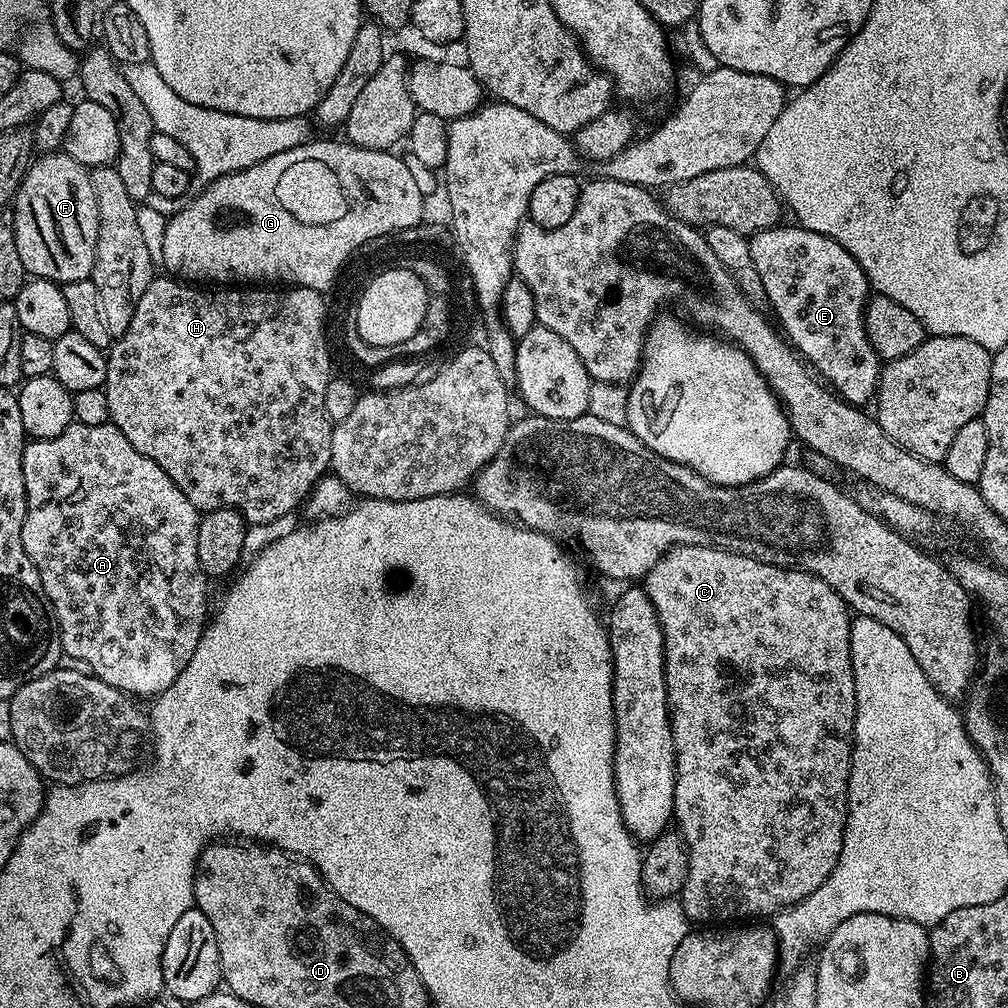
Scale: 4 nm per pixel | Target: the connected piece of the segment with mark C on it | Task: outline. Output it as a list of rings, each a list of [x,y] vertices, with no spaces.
[[[679,544],[677,548],[671,548],[642,577],[642,587],[650,600],[654,602],[654,610],[658,614],[658,622],[662,626],[662,634],[664,635],[664,673],[666,674],[666,690],[668,691],[668,717],[672,719],[672,737],[676,751],[676,781],[674,782],[672,811],[675,827],[688,847],[688,877],[686,878],[686,886],[680,891],[678,897],[680,905],[684,907],[684,913],[687,914],[689,921],[696,923],[697,920],[697,925],[700,926],[720,926],[725,922],[752,922],[757,918],[775,917],[776,913],[782,909],[789,908],[792,904],[797,904],[798,901],[814,894],[814,890],[818,890],[822,886],[822,882],[826,882],[826,878],[830,878],[842,850],[842,838],[848,817],[848,775],[852,765],[852,731],[856,721],[856,691],[854,690],[852,651],[850,650],[850,630],[852,629],[853,617],[850,615],[848,603],[825,580],[818,578],[813,572],[804,572],[801,568],[783,568],[777,564],[767,564],[752,556],[725,552],[723,548],[712,548],[709,544]]]

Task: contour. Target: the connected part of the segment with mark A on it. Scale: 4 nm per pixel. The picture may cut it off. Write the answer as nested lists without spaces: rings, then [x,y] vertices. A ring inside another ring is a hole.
[[[73,422],[66,430],[62,430],[62,434],[58,434],[58,438],[29,439],[22,454],[22,478],[26,482],[26,518],[22,522],[22,546],[26,554],[30,554],[30,562],[34,562],[34,566],[40,571],[46,598],[52,603],[56,625],[60,628],[63,655],[72,659],[69,661],[79,662],[81,665],[89,664],[84,666],[90,669],[91,675],[133,698],[159,696],[170,687],[174,678],[178,678],[178,674],[182,674],[186,662],[190,662],[190,654],[194,654],[210,616],[210,580],[198,562],[198,526],[201,513],[192,505],[190,498],[186,498],[186,494],[182,494],[182,490],[174,486],[170,474],[166,474],[166,470],[162,470],[158,462],[146,458],[146,454],[138,454],[138,450],[134,450],[134,446],[126,442],[126,438],[111,422],[102,426],[86,426]]]

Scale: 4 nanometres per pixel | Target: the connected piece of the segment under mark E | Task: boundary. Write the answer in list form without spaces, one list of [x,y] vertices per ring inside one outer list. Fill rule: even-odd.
[[[799,226],[784,227],[767,228],[748,237],[750,258],[754,258],[758,278],[762,278],[767,305],[770,308],[772,306],[778,324],[780,319],[779,327],[792,347],[835,389],[840,399],[847,404],[867,405],[867,400],[869,403],[875,397],[876,386],[880,382],[882,361],[876,355],[874,346],[870,346],[870,338],[864,325],[864,307],[868,304],[870,295],[866,274],[862,266],[858,266],[854,254],[838,246],[834,238],[826,238],[814,230],[806,230]]]

